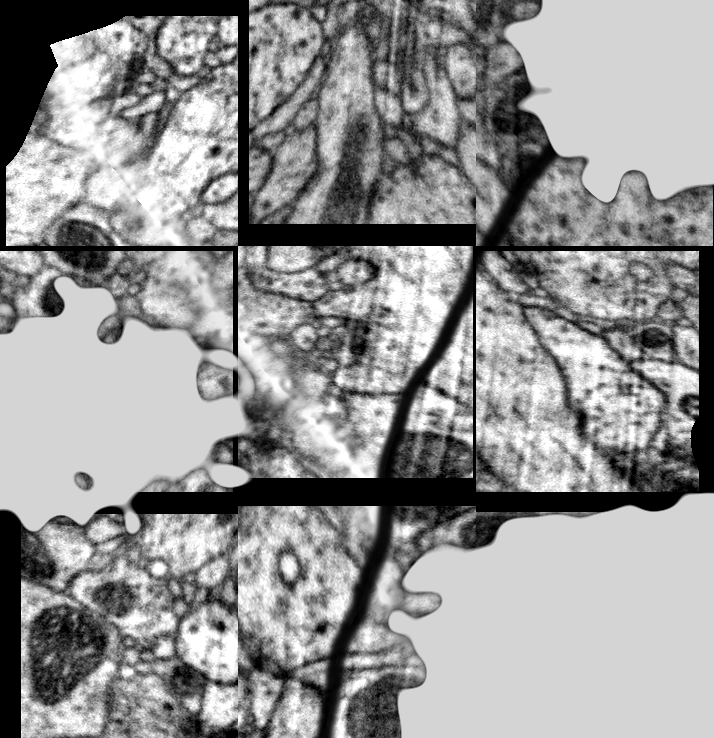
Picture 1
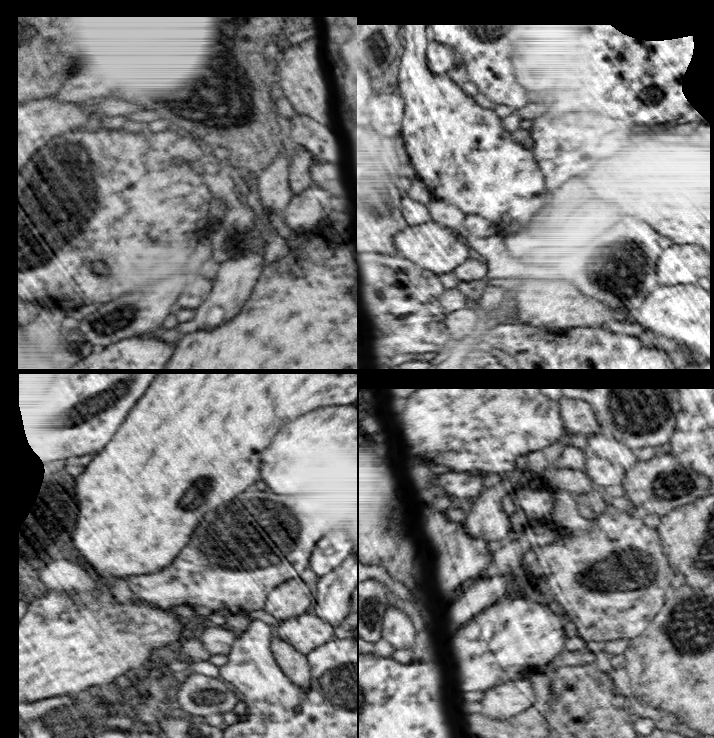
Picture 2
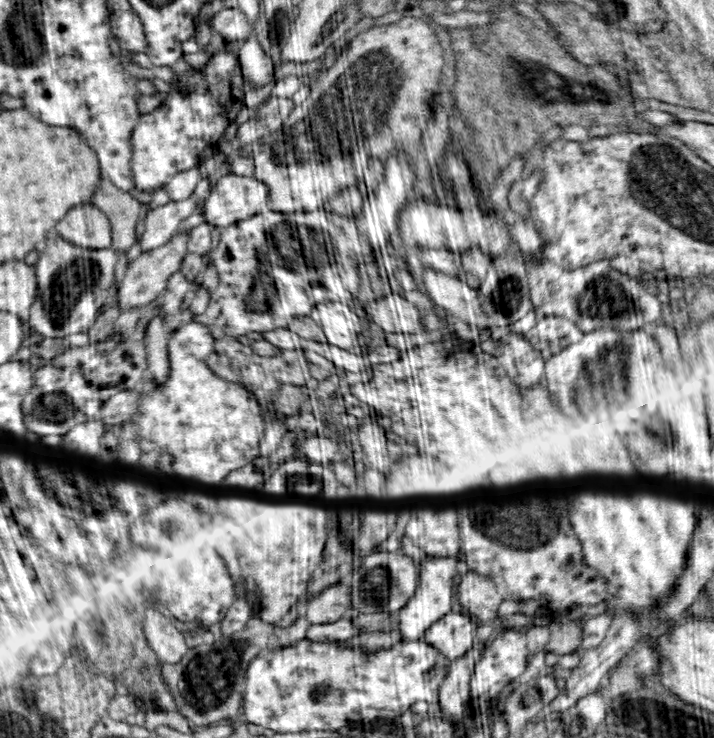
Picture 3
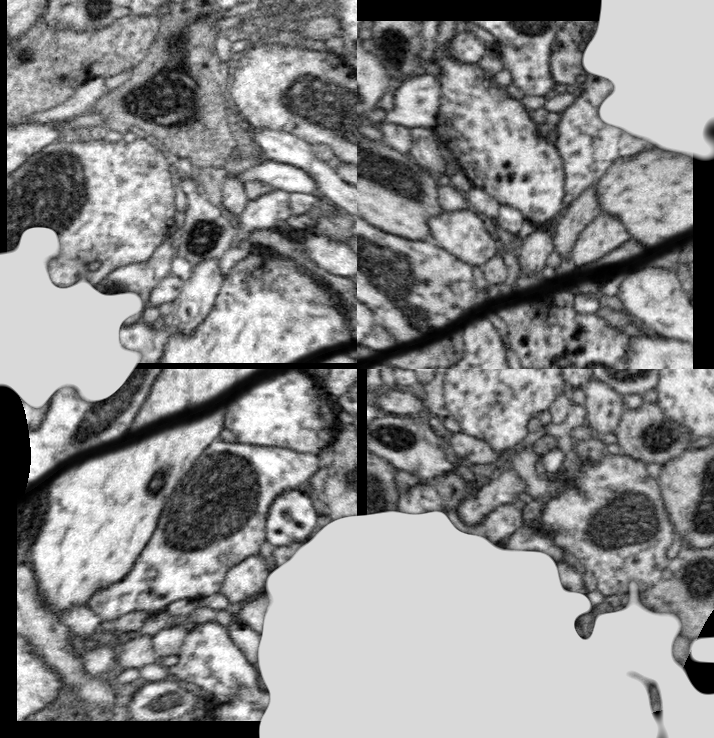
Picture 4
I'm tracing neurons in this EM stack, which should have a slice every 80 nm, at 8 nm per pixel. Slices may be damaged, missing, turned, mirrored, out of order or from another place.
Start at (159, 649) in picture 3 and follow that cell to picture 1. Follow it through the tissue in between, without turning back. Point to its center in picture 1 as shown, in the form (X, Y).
(222, 705)

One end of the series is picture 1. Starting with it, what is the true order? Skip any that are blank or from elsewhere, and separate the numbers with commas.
1, 2, 4, 3

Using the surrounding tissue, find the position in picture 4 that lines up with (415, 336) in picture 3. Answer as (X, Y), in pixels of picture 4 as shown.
(303, 268)

